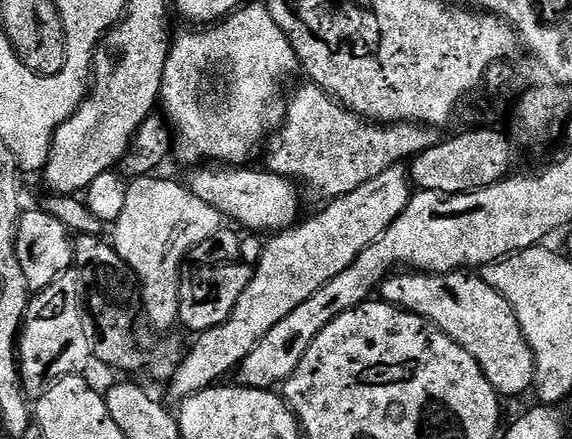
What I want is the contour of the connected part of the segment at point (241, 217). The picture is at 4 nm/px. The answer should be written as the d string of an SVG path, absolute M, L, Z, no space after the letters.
M202 165L191 170L194 172L190 175L188 186L192 194L200 197L200 201L212 205L231 224L239 223L234 224L239 228L277 233L293 227L299 216L298 195L290 188L293 187L291 180L269 169L253 171L252 168L246 165L241 169L219 169L214 165Z

